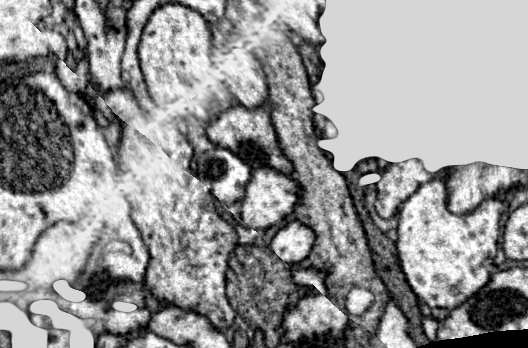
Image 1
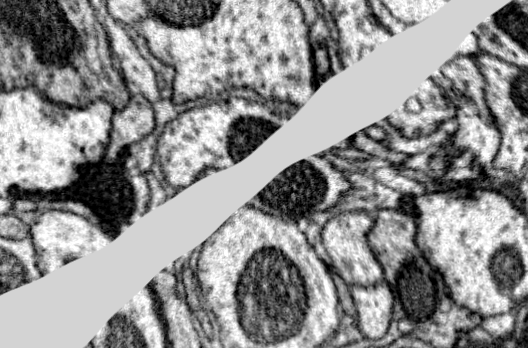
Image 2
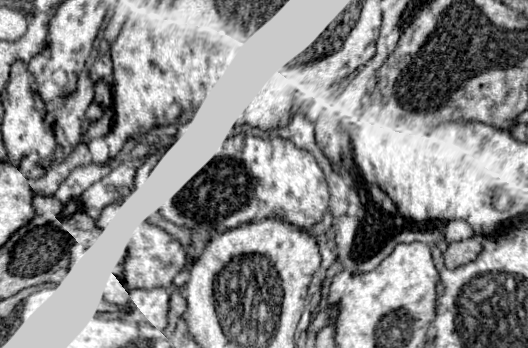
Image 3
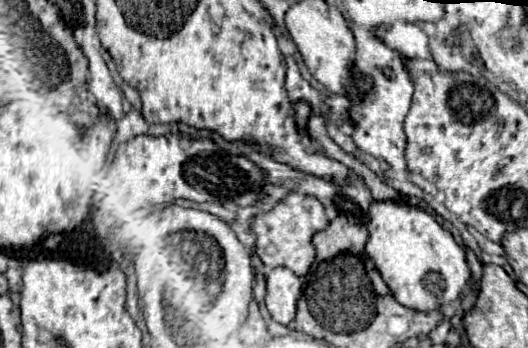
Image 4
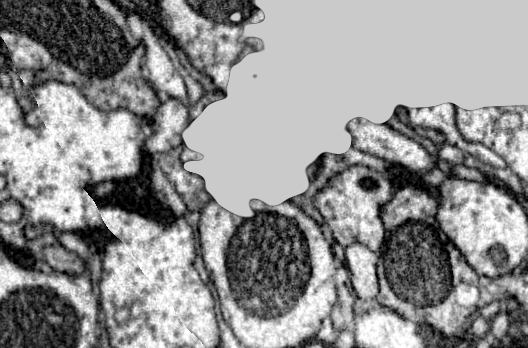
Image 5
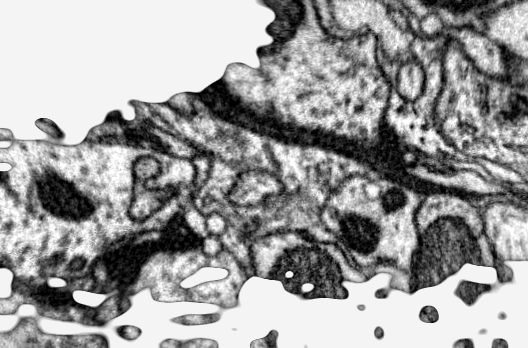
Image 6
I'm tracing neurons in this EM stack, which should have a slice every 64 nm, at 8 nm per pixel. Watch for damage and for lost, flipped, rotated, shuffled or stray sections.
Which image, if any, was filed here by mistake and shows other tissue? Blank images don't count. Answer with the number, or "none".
1

